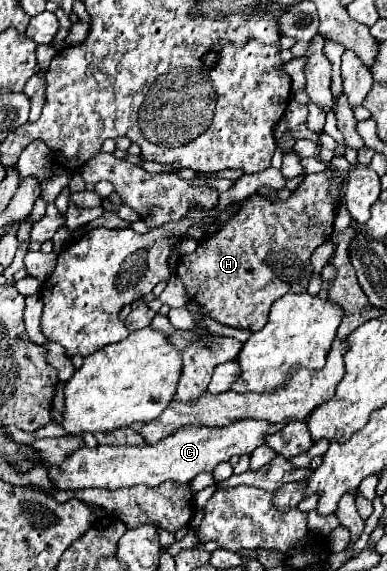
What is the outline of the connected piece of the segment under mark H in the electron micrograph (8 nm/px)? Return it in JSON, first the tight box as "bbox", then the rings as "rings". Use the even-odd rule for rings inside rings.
{"bbox":[177,170,343,332],"rings":[[[325,170],[317,174],[305,174],[303,182],[287,200],[271,202],[257,194],[251,194],[249,198],[241,200],[237,208],[239,212],[235,212],[223,228],[219,228],[213,234],[207,234],[193,254],[179,258],[177,276],[185,284],[189,298],[195,300],[199,306],[207,308],[209,316],[225,326],[245,328],[249,332],[261,330],[267,324],[269,308],[275,300],[279,300],[287,292],[307,290],[309,278],[313,274],[311,254],[317,246],[329,240],[333,232],[333,220],[341,204],[329,194],[331,180],[339,180],[343,184],[343,176],[339,172]]]}

